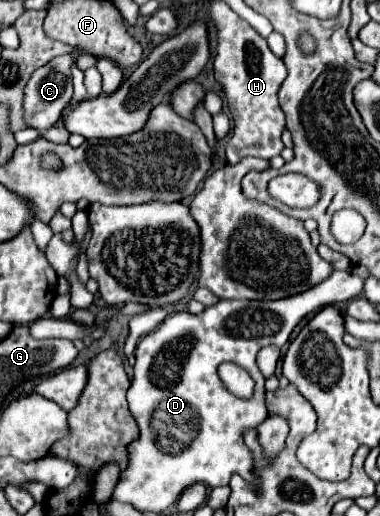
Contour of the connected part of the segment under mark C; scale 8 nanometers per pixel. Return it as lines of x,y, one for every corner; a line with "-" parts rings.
68,53
68,55
60,55
52,59
50,63
34,71
32,79
28,81
24,89
24,113
26,113
26,121
30,127
46,131
60,119
60,113
72,99
72,71
70,69
74,63
76,63
74,55

